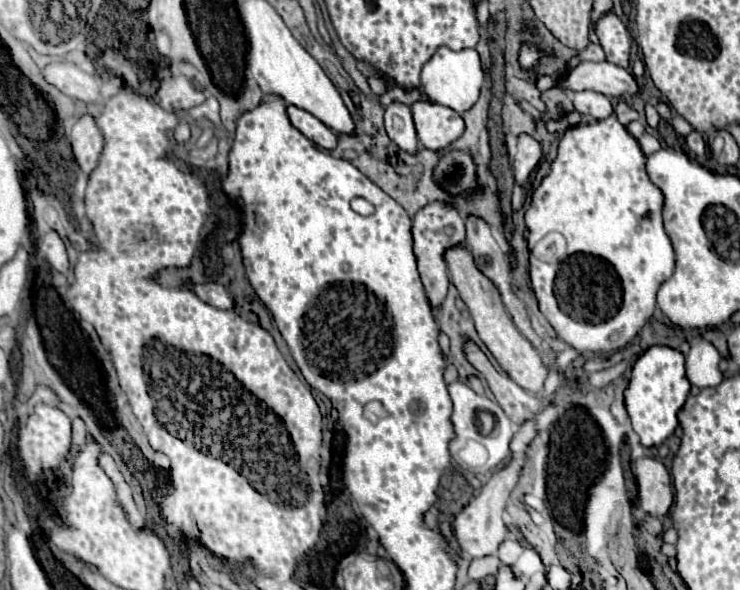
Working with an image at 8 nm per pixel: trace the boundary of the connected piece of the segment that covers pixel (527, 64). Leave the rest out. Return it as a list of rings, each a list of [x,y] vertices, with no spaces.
[[[523,46],[521,56],[519,56],[519,62],[521,62],[523,68],[533,68],[539,58],[541,58],[541,52],[537,52],[537,50],[531,48],[531,46]]]

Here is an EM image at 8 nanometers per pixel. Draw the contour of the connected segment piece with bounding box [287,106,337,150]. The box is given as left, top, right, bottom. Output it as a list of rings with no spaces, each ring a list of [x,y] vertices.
[[[287,106],[287,114],[289,114],[289,120],[291,124],[305,136],[309,138],[311,142],[315,142],[317,146],[325,148],[325,150],[331,150],[337,146],[337,138],[335,134],[319,120],[315,118],[313,114],[297,108],[297,106]]]

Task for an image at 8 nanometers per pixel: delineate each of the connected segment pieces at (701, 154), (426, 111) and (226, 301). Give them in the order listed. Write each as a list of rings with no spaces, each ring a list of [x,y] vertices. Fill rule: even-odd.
[[[696,131],[692,132],[692,137],[684,138],[685,143],[689,148],[690,154],[695,155],[700,163],[703,163],[708,156],[708,149],[706,142],[702,138],[702,135]]]
[[[419,100],[411,106],[411,110],[417,136],[421,144],[429,150],[443,150],[445,146],[455,142],[465,130],[461,114],[441,104]]]
[[[209,282],[209,284],[185,284],[187,288],[191,288],[203,302],[215,306],[215,308],[223,308],[223,310],[231,310],[233,308],[233,298],[229,294],[227,288],[223,288],[221,284]]]

